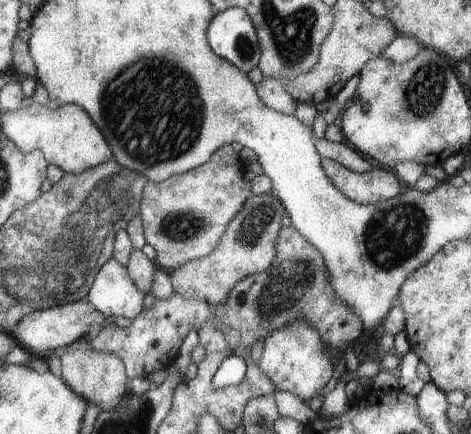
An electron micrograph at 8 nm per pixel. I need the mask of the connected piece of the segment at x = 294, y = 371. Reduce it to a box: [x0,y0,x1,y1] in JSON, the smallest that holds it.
[259,320,333,400]

